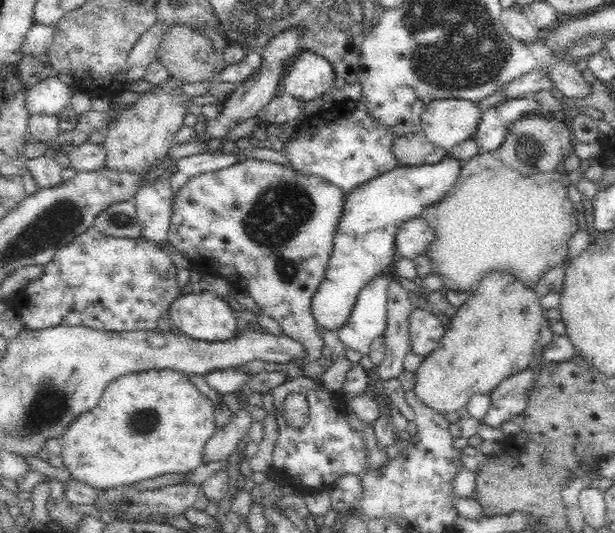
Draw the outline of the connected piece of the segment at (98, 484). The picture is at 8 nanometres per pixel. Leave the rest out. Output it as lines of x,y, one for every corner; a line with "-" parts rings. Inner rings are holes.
150,369
123,374
104,390
92,410
80,414
61,436
61,457
70,475
97,489
114,488
164,474
188,473
204,464
204,446
217,429
214,404
200,393
186,373

